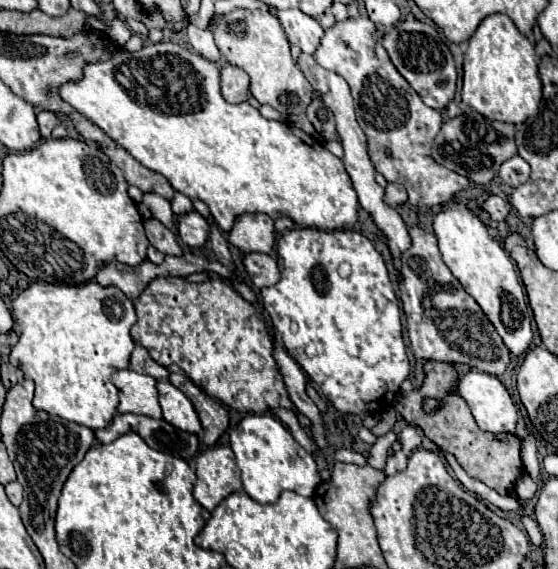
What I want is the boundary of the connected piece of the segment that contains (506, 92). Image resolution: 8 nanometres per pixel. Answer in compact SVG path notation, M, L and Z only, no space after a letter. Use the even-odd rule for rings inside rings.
M486 16L470 38L470 46L464 54L463 85L459 101L463 113L478 110L488 120L522 124L526 118L538 112L538 104L542 100L538 61L535 46L516 28L510 16Z

